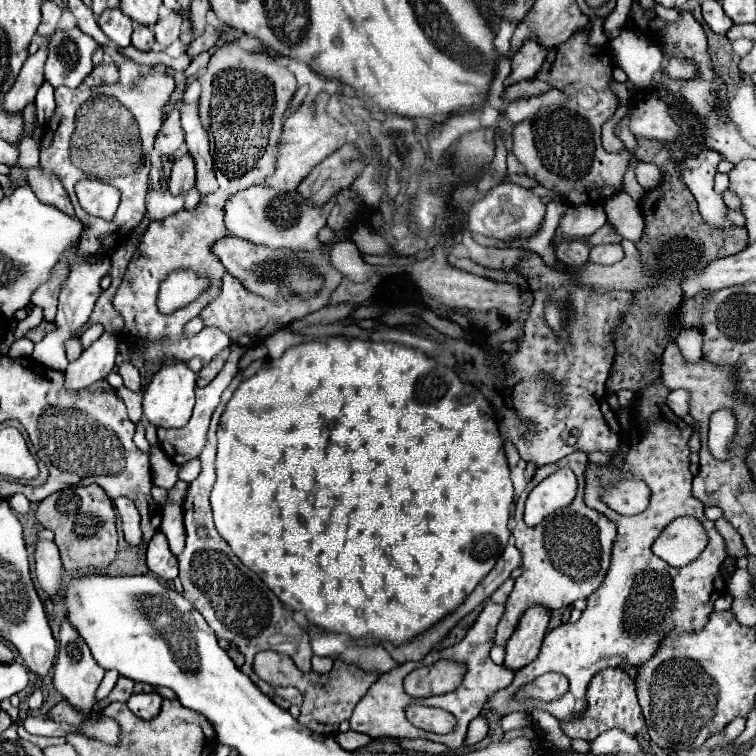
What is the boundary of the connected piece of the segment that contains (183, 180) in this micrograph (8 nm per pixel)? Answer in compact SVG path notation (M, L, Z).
M184 154L182 158L178 158L174 162L174 168L172 168L172 176L168 180L168 190L178 196L178 194L186 194L192 186L194 186L194 176L196 176L196 170L194 170L194 160Z

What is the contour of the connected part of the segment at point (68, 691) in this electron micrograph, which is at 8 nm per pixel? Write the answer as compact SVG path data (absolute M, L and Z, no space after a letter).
M62 620L60 624L60 648L58 648L58 660L54 666L54 686L56 690L80 712L90 712L96 706L94 692L98 690L100 682L104 678L104 668L94 660L88 644L84 644L82 636L78 636L68 620Z

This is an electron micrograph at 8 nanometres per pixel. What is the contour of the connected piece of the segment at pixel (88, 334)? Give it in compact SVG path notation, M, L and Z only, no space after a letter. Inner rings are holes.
M93 324L90 326L90 328L88 328L88 330L86 330L86 332L84 332L84 334L82 334L82 336L80 336L82 346L84 346L84 348L88 348L88 346L90 346L94 340L98 340L98 338L100 338L103 332L104 328L101 324Z

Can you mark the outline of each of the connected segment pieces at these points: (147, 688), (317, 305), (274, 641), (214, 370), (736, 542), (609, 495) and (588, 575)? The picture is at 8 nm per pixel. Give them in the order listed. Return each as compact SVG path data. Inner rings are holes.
M120 676L114 690L104 700L98 702L98 712L102 712L106 708L106 704L110 704L110 702L116 702L116 700L118 702L128 702L128 698L132 694L138 694L138 692L154 692L154 690L152 690L150 684L138 684L134 680L126 680L124 676Z
M306 252L304 256L298 256L298 262L306 268L314 268L324 278L324 286L322 286L322 292L318 292L318 296L314 296L310 300L300 300L296 296L292 296L290 300L266 300L266 298L246 290L238 278L234 278L226 272L226 276L222 280L220 294L210 304L206 304L206 308L202 308L202 312L198 314L204 322L204 326L216 326L224 334L228 334L228 338L234 344L244 346L244 348L252 348L252 346L262 344L264 338L268 338L276 330L284 328L286 324L290 324L290 322L294 322L294 320L298 320L298 318L302 318L310 312L316 312L316 310L324 308L330 302L332 290L340 284L340 274L330 268L330 264L324 260L322 254Z
M208 434L208 442L200 454L200 460L202 460L202 472L194 482L190 482L190 488L184 500L186 546L182 554L178 556L178 562L180 562L178 578L184 586L182 596L186 596L186 600L194 604L194 608L206 618L210 628L214 628L218 638L230 638L230 642L238 646L238 650L246 656L246 664L242 666L242 672L246 672L266 696L270 696L278 706L286 710L292 704L300 706L302 694L296 688L270 686L268 682L258 678L258 674L252 670L252 662L256 652L276 650L276 652L288 654L302 672L310 672L312 650L310 650L308 632L294 622L292 612L284 608L284 604L278 600L278 596L274 596L274 592L270 592L270 588L262 582L260 576L256 576L238 560L238 556L232 552L228 542L214 528L208 496L214 484L216 434ZM198 528L206 528L206 538L198 536Z
M224 348L216 358L212 358L212 360L210 360L210 362L208 362L200 372L198 372L198 382L196 382L198 388L210 384L210 382L216 378L216 374L222 370L226 358L228 358L228 348Z
M718 518L716 520L716 530L722 534L722 538L726 540L726 550L730 556L738 558L738 556L746 556L746 548L742 544L742 538L740 534L724 520L724 518Z
M622 480L606 492L604 502L618 514L638 514L650 502L650 488L642 480Z
M576 452L570 454L566 458L562 458L558 466L566 466L570 468L576 478L578 478L578 494L576 500L572 502L572 506L552 514L546 522L528 528L522 520L522 512L524 512L524 502L528 498L530 488L534 488L542 478L548 476L548 466L546 468L538 468L534 478L528 482L526 490L520 494L520 500L516 504L516 528L514 528L514 538L516 538L516 546L522 552L522 576L516 580L514 590L510 592L510 598L506 602L506 612L502 616L502 620L498 622L498 630L496 630L496 640L494 644L506 644L506 640L510 638L510 634L514 632L518 618L522 612L526 612L532 604L542 604L550 610L562 608L572 604L576 598L586 598L594 592L594 588L598 588L606 576L606 570L610 568L610 548L614 542L614 524L600 512L588 508L584 504L584 470L588 464L588 456L584 452Z

